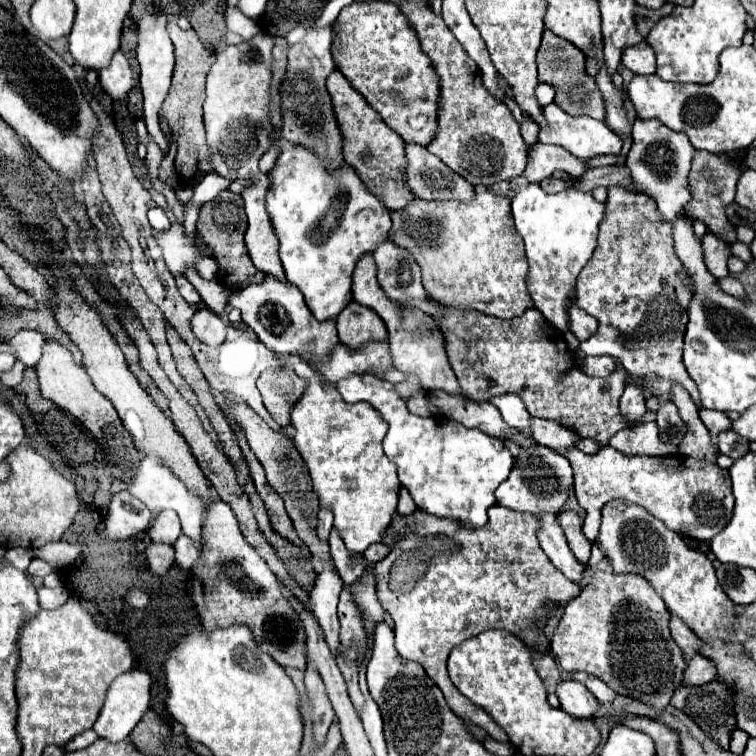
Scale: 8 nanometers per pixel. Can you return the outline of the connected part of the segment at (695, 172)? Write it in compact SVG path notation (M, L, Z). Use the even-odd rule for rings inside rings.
M695 151L691 173L689 173L691 201L685 205L685 213L695 221L703 221L709 231L713 231L717 237L721 237L727 243L735 243L735 239L737 239L735 231L729 227L729 219L725 215L725 209L735 199L735 187L737 187L739 177L741 177L741 169L729 159L729 155Z

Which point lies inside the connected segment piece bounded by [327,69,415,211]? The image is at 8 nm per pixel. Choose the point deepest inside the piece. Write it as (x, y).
(375, 151)

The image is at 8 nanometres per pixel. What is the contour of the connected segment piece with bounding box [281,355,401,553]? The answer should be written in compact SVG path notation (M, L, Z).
M281 355L281 359L285 365L291 365L299 377L309 381L305 397L301 397L291 411L295 447L311 473L321 505L333 509L335 529L345 541L345 547L363 553L369 545L381 541L383 529L387 529L397 511L401 483L397 467L383 451L387 425L371 405L345 403L335 385L323 385L319 381L321 377L297 355Z

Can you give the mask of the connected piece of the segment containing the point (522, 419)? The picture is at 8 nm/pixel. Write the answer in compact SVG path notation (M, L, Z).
M509 393L493 397L490 402L499 409L503 421L511 429L515 429L523 437L531 439L531 415L517 395Z

